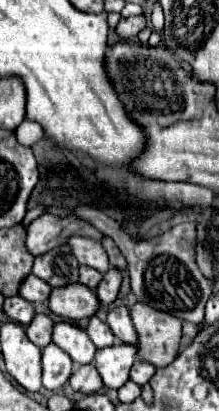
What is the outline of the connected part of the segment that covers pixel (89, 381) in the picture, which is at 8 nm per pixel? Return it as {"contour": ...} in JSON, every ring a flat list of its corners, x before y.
{"contour":[[93,364,77,366,77,370,71,374,69,384,71,384,73,390,83,392,83,394,93,394,93,392,99,392,103,388,101,376,99,376,99,372,95,370]]}

